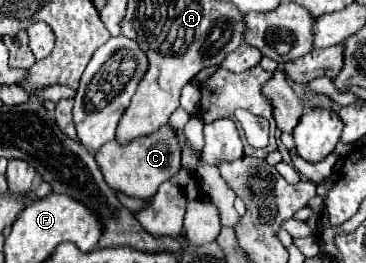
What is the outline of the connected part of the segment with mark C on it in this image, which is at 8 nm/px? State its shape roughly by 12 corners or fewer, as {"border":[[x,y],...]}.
{"border":[[164,126],[130,146],[116,140],[96,162],[110,188],[148,200],[180,170]]}

